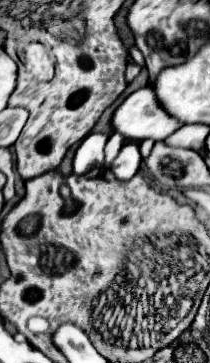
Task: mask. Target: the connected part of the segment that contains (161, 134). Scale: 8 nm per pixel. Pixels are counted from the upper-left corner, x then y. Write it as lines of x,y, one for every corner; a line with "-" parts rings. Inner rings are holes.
140,88
124,98
124,102
114,110
110,126
126,140
142,142
146,138
164,140
182,124
158,108
158,100
154,100
150,88

